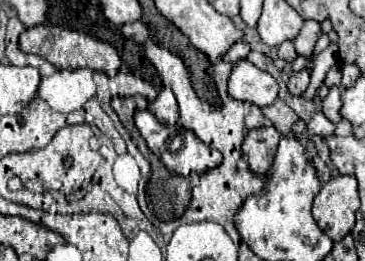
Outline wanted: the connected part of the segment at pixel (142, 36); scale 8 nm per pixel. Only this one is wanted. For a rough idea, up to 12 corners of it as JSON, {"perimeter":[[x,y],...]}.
{"perimeter":[[143,22],[125,24],[123,36],[143,44],[149,36]]}

